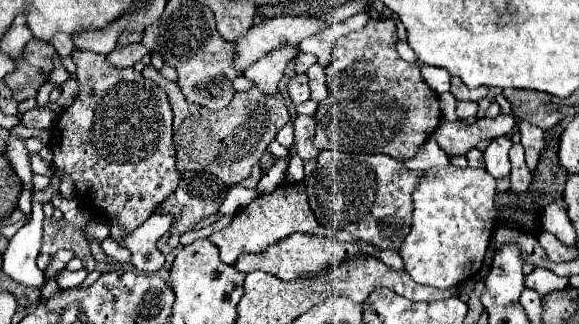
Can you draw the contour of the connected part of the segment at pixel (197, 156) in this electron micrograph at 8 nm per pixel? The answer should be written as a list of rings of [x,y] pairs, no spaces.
[[[145,65],[143,75],[159,83],[169,95],[173,107],[173,141],[177,149],[177,169],[185,171],[211,171],[225,185],[233,187],[245,177],[249,177],[255,163],[261,161],[267,145],[275,139],[277,131],[291,119],[285,107],[285,97],[277,91],[273,95],[265,95],[259,87],[251,87],[249,91],[239,91],[233,95],[227,107],[221,111],[211,111],[197,103],[189,103],[175,81],[165,79],[159,69],[153,65]]]

